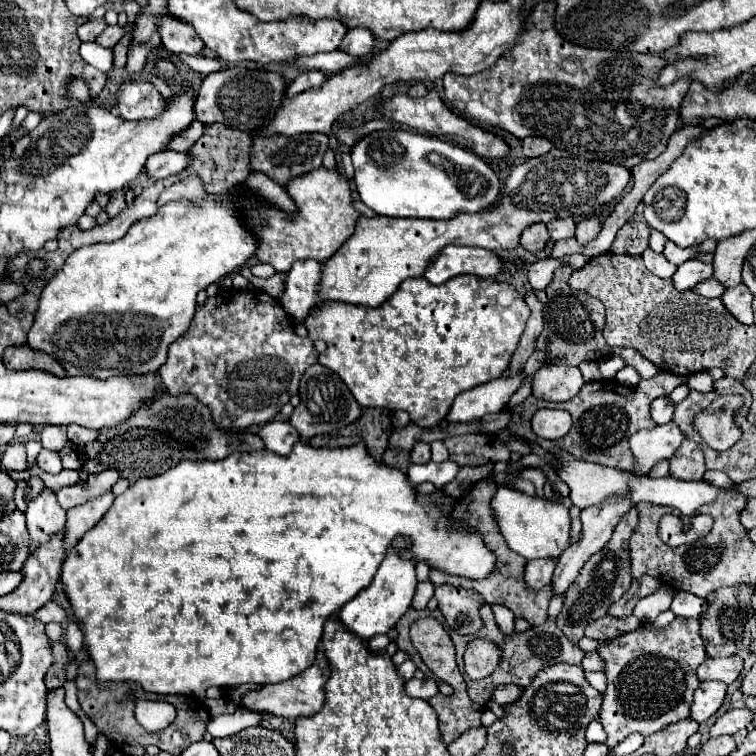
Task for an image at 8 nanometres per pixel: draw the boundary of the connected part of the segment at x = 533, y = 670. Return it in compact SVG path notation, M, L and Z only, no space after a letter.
M485 604L481 608L481 618L483 618L483 628L479 632L481 638L487 638L491 642L495 642L501 650L501 662L497 666L497 670L479 680L479 682L473 682L465 676L465 682L467 682L467 692L469 692L469 698L481 706L487 704L489 700L489 692L499 686L499 684L517 684L517 686L529 686L529 682L533 682L535 674L547 666L553 666L553 664L559 664L559 662L567 662L567 664L581 664L585 652L581 652L581 648L577 644L571 644L565 634L557 628L555 624L555 618L549 618L543 626L535 626L535 628L529 628L525 634L513 634L513 636L503 636L501 630L497 628L495 620L493 620L493 610L489 604Z

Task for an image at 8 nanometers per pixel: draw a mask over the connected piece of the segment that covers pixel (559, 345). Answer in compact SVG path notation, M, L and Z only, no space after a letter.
M561 266L555 270L551 284L545 290L537 290L537 298L545 304L545 328L541 336L535 342L535 350L545 350L547 352L547 362L549 364L563 364L563 366L579 366L585 360L601 360L609 354L619 354L621 358L627 360L629 366L633 366L641 378L653 378L659 368L653 366L647 358L643 358L637 350L633 348L611 348L603 340L603 326L605 326L605 306L601 300L573 290L567 280L571 276L573 268L571 266Z

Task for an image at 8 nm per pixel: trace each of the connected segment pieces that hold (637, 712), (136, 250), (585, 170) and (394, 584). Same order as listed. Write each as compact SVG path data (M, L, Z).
M675 618L667 628L625 634L623 638L601 646L597 652L607 664L607 692L603 696L599 722L607 732L609 750L633 732L649 736L673 722L689 718L693 692L699 686L697 666L705 660L699 620Z
M251 170L249 180L241 182L227 196L205 196L201 202L175 200L157 210L151 218L141 218L129 232L109 244L91 244L77 248L65 260L65 266L45 286L35 322L27 334L27 344L53 356L71 376L133 376L159 370L167 358L167 346L189 330L197 294L209 284L237 272L257 250L257 238L243 224L243 206L233 196L253 196L283 212L297 212L285 186L277 186L265 174Z
M561 150L529 158L521 166L515 166L509 174L499 206L479 214L459 214L451 220L403 220L385 216L361 216L355 234L323 262L319 280L319 298L313 306L325 302L347 302L357 306L381 306L399 284L407 278L423 274L427 264L447 244L479 246L487 250L513 250L519 244L521 232L537 222L551 222L557 216L585 216L593 204L605 204L619 196L627 186L631 172L617 164L587 162L585 158L561 156Z
M397 538L391 544L391 550L387 552L385 560L381 562L373 582L363 588L357 596L353 596L337 614L337 620L355 636L359 636L361 640L371 640L377 634L387 634L397 620L409 610L413 594L415 594L415 586L417 586L417 576L415 576L415 564L413 560L403 560L399 554L401 548L405 548L405 540Z

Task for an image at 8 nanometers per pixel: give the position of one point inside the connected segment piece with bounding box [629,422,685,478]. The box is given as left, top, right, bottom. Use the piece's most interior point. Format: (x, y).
(648, 446)

